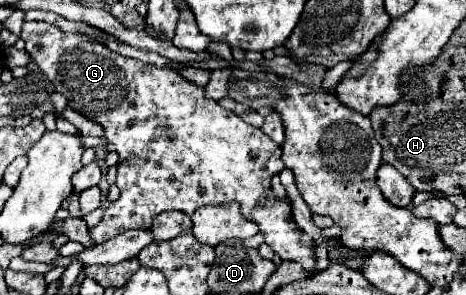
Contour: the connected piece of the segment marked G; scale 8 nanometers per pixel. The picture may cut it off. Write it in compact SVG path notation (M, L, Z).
M31 21L23 23L19 37L25 41L27 53L33 57L33 61L55 85L55 91L67 99L71 109L99 123L105 129L103 139L107 149L117 151L119 155L117 187L121 197L105 209L101 223L89 231L95 243L105 243L107 239L129 229L149 229L151 221L167 209L193 215L195 209L203 205L223 205L235 201L241 205L241 213L259 225L261 233L265 235L265 243L273 249L273 253L277 253L281 259L287 257L289 261L301 263L309 275L319 273L315 247L301 241L303 231L293 219L289 195L279 199L271 189L271 179L285 169L281 161L281 147L257 127L223 109L217 101L207 99L203 87L185 81L177 71L159 69L151 63L115 55L105 45L89 41L81 33L63 33L51 23Z

